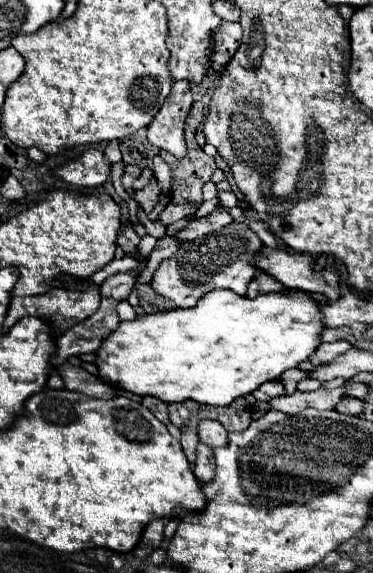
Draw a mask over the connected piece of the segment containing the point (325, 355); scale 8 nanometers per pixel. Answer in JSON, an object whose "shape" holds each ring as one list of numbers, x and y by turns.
{"shape":[[338,339,338,341,332,341,332,343,320,343,320,347,316,349,316,353,310,355,310,357,300,365,300,369,310,369,310,371,312,371,312,369,316,369,316,367,322,365,322,363,334,361,338,355,346,353,350,347,352,347,352,343,348,343,346,339]]}

